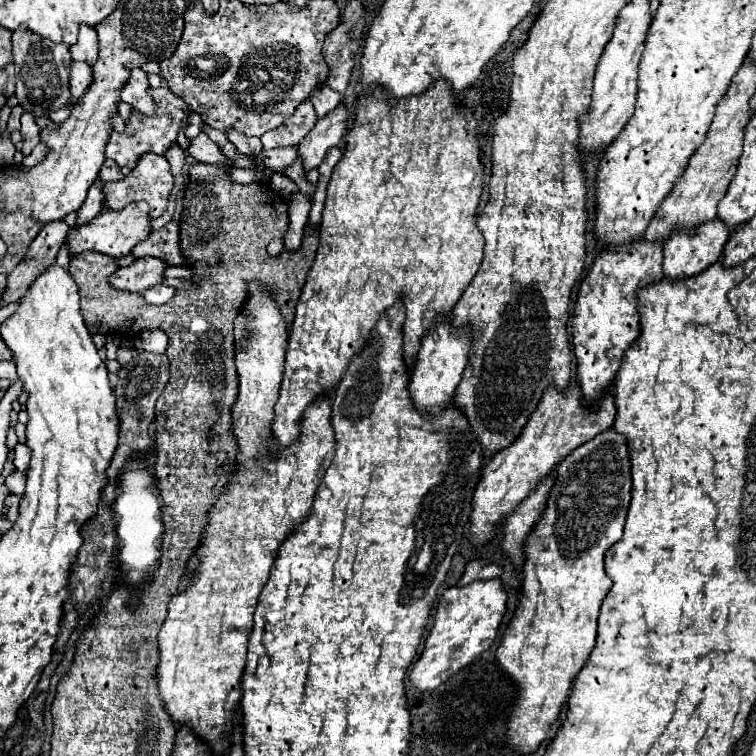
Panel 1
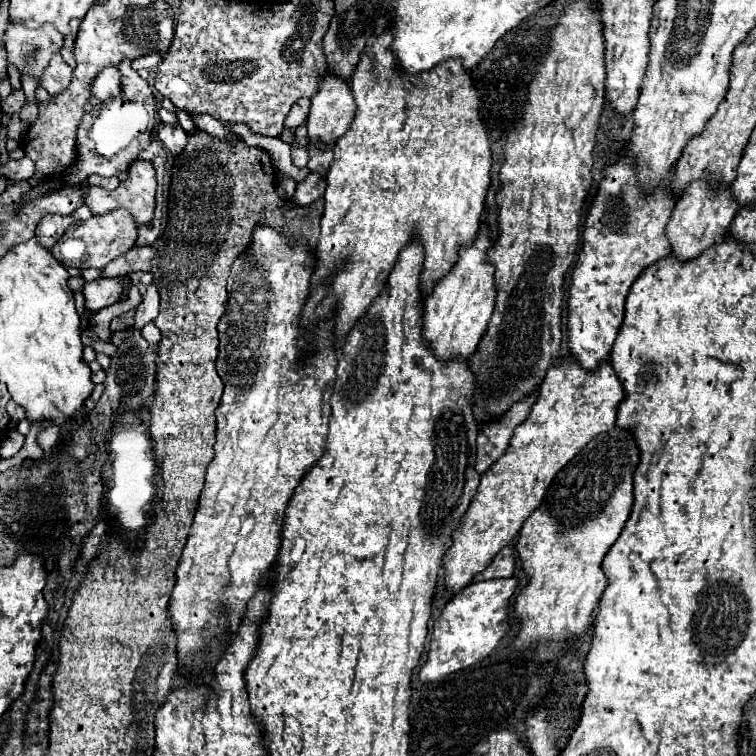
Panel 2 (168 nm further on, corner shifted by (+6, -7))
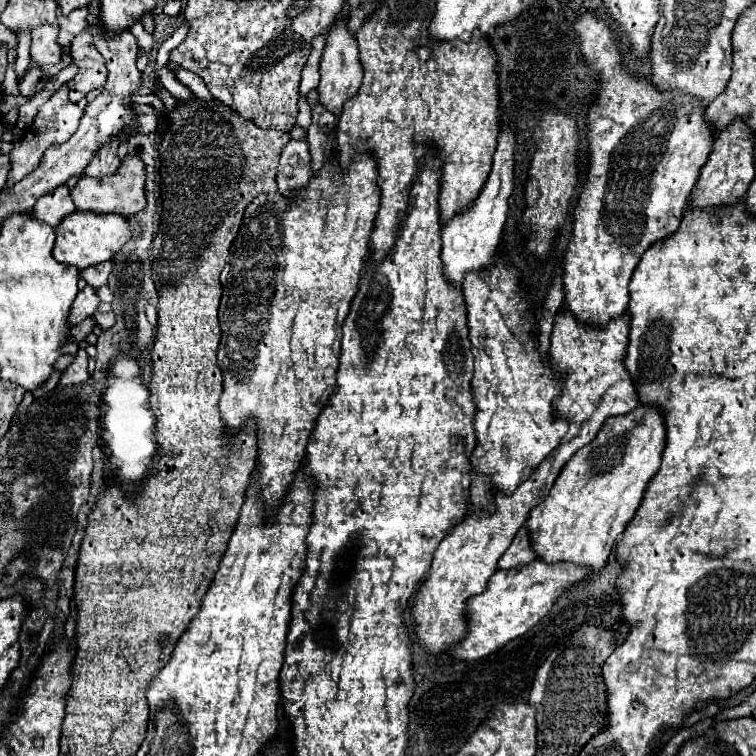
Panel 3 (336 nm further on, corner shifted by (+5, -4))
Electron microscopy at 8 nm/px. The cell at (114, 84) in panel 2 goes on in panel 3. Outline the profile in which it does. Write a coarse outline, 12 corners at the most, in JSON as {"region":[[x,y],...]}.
{"region":[[88,29],[72,39],[78,73],[66,85],[78,103],[104,87],[108,77],[102,55]]}

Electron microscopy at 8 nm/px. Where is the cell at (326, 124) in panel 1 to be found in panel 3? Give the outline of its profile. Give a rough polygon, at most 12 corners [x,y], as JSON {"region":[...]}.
{"region":[[348,17],[336,19],[320,59],[320,103],[340,113],[362,81]]}

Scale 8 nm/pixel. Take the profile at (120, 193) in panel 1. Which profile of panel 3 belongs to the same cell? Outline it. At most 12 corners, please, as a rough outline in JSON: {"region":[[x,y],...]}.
{"region":[[126,155],[114,175],[80,177],[80,211],[122,213],[146,207],[144,163]]}

